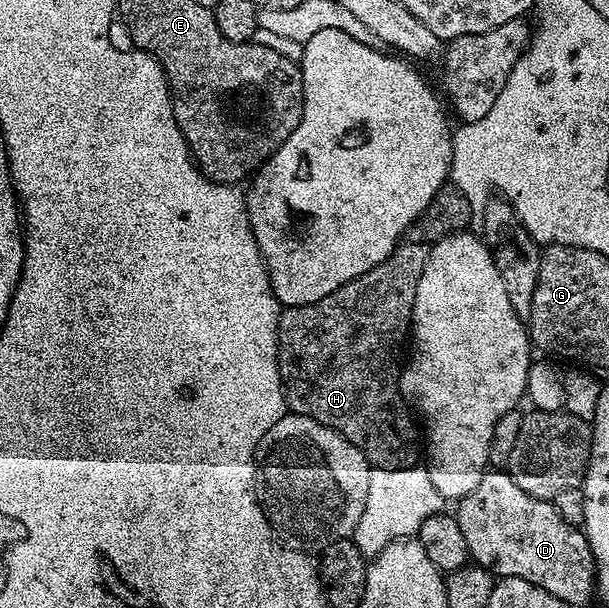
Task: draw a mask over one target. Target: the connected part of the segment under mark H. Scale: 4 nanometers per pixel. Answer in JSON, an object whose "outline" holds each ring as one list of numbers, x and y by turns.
{"outline":[[401,242,396,245,393,252,388,255,378,266,374,266,374,270,370,270,365,276,354,278,350,282,346,282,346,286,342,286,338,290,334,290,334,294,326,294,326,298,322,298,313,304,306,306,294,306,293,308,284,308,280,313,280,321,278,322,278,334,276,335,276,360,280,363,280,377,284,383,284,402,289,413,297,416,305,416,314,422,318,422,322,426,332,428,336,432,342,433,347,440,354,446,358,446,363,450,365,458,372,468,385,468,386,470,402,470,403,468,413,467,417,463,416,460,421,459,422,452,418,450,418,428,412,425,413,415,410,413,408,404,404,402,400,395,400,373,401,365,396,365,396,351,400,348,400,343,405,343,406,337,410,332,412,323,412,307,414,306,414,294,418,290,418,278,422,278,422,270,428,261,428,248,423,244,410,244]]}

